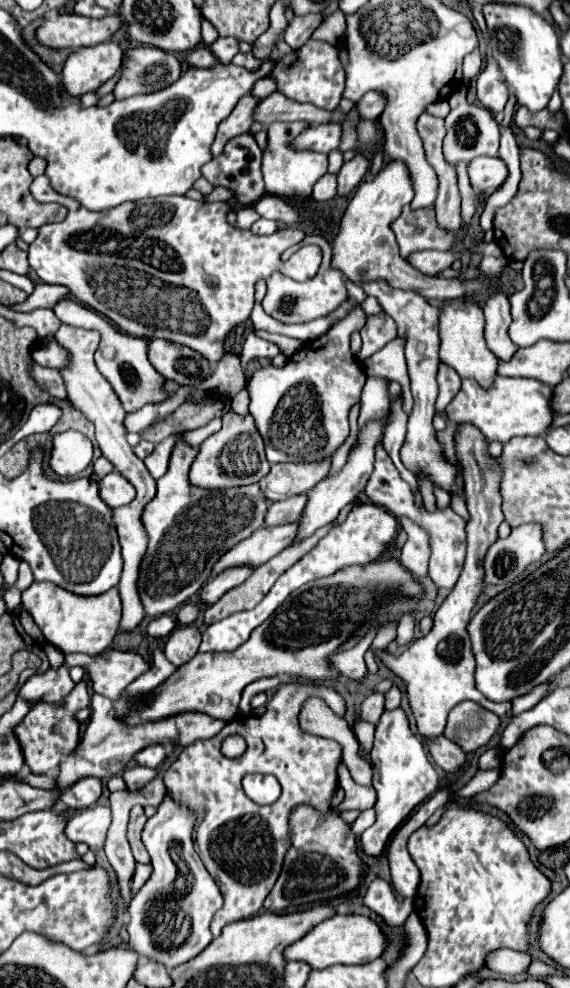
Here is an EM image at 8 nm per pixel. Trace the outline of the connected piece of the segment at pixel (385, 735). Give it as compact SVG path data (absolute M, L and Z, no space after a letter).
M402 707L384 711L374 735L374 747L370 751L370 761L374 767L374 789L378 793L378 801L374 805L376 823L366 829L360 837L360 847L368 857L382 855L388 845L392 833L408 819L408 815L426 801L432 793L438 791L438 773L434 771L420 737L414 737L406 711Z

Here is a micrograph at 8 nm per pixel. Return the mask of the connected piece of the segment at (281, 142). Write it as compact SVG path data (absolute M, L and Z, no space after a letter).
M296 121L296 123L272 123L268 127L268 145L262 157L262 175L266 183L266 193L274 193L278 197L292 197L292 195L310 195L314 183L326 173L328 157L326 153L316 153L310 149L294 149L294 139L306 131L310 125Z

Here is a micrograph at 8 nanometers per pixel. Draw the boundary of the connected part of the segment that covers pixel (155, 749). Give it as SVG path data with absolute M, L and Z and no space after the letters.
M152 745L150 749L144 749L140 755L136 755L134 759L150 769L160 769L166 761L166 749L162 745Z

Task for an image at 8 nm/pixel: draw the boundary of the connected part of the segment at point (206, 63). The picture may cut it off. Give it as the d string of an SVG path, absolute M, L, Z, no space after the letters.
M198 47L186 55L186 63L190 67L212 67L218 61L216 61L216 57L212 57L212 51L208 47Z

